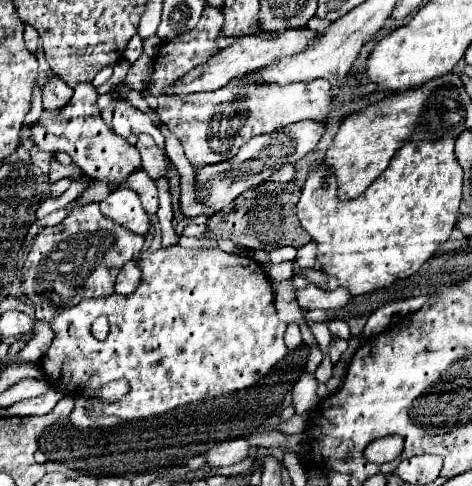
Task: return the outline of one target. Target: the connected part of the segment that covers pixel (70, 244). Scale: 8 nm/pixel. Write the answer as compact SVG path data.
M88 203L80 211L72 211L60 225L44 227L38 233L24 263L22 295L34 303L36 317L50 323L52 315L62 307L74 307L90 297L112 295L120 267L136 259L142 247L144 237L120 227Z

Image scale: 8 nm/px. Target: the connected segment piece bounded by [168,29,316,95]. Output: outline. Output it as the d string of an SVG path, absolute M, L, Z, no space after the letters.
M292 29L292 31L284 31L280 33L276 39L262 39L262 37L238 37L230 47L218 51L212 59L208 59L208 63L192 69L188 75L180 77L172 87L168 87L168 91L172 91L172 95L188 95L188 93L200 93L200 91L216 91L220 87L224 87L226 83L230 83L236 77L242 77L246 73L252 73L256 69L262 69L264 65L280 59L280 57L288 57L294 55L296 51L304 51L304 47L314 39L314 31L310 29Z

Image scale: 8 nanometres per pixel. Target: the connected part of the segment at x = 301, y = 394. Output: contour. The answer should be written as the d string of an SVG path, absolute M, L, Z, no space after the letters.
M304 373L298 379L298 383L294 385L292 393L294 393L294 407L296 407L298 415L306 415L320 403L320 399L316 397L316 385L318 383L316 383L314 375L310 375L310 373Z

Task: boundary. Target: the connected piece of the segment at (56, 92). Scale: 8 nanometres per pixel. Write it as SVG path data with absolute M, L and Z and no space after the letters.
M60 77L50 79L42 91L42 101L46 111L60 111L62 107L66 107L70 97L72 97L72 89Z

